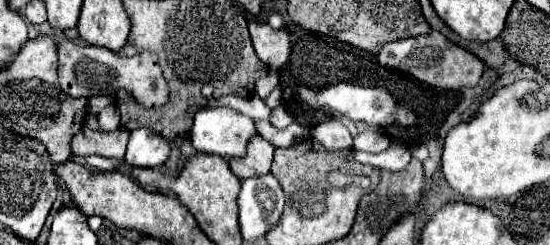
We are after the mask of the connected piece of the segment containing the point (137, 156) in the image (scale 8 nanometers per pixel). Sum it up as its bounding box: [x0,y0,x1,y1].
[126,128,170,168]

